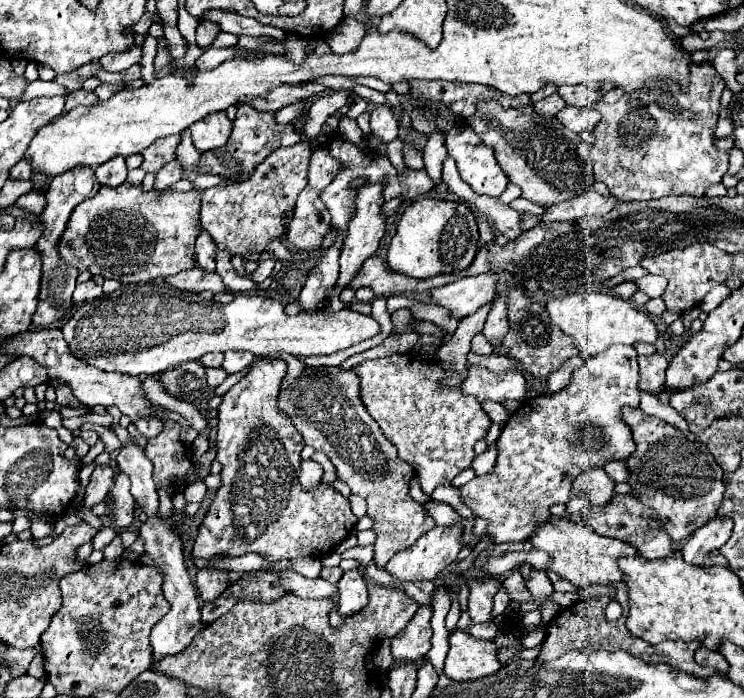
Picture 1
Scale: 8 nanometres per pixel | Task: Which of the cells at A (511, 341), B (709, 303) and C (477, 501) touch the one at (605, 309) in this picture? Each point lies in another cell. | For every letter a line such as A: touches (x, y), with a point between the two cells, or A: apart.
A: touches (560, 329)
B: apart
C: touches (608, 347)

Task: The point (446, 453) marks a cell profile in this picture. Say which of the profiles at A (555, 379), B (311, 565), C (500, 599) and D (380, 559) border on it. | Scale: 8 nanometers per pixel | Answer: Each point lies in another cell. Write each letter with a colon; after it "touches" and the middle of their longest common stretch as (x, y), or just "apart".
A: apart
B: apart
C: apart
D: touches (379, 426)

